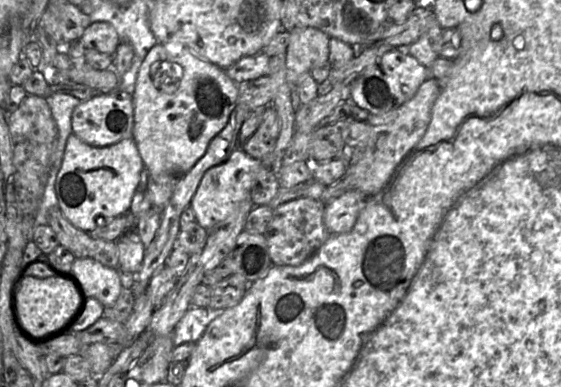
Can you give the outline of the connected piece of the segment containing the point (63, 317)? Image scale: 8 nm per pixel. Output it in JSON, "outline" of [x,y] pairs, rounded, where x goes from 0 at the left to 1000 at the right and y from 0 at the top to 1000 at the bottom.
{"outline":[[[48,713],[37,726],[30,755],[30,788],[37,829],[61,866],[112,845],[125,832],[144,786],[144,757],[127,726],[109,716],[71,724]]]}

